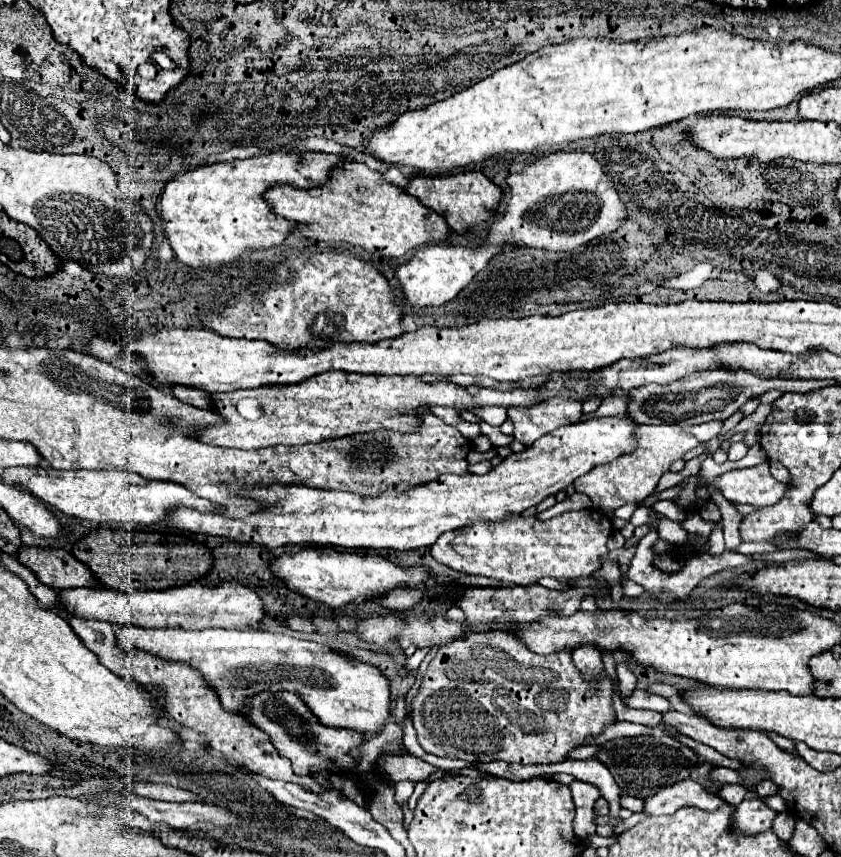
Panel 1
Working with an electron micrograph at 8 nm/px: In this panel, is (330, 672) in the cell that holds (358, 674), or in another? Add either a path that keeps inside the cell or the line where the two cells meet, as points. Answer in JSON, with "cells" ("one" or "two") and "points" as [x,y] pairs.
{"cells":"one","points":[[343,666]]}

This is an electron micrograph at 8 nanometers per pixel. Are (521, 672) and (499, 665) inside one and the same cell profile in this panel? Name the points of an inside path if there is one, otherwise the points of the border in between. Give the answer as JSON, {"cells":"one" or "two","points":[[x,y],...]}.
{"cells":"one","points":[[510,670]]}

